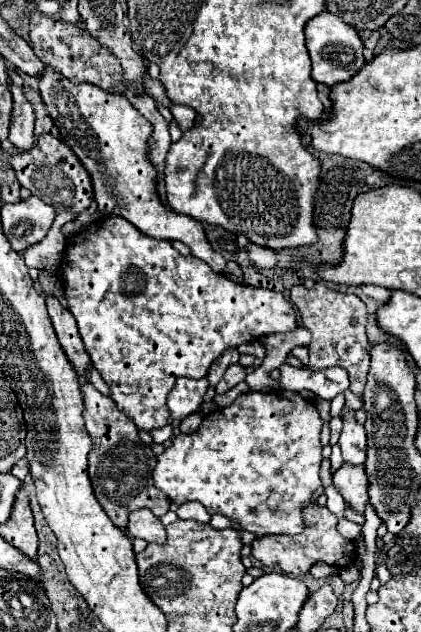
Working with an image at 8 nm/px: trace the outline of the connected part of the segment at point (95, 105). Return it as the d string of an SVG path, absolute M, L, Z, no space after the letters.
M49 67L39 79L39 93L63 141L89 171L97 213L101 217L125 217L149 237L181 241L191 249L191 255L203 259L215 273L223 273L227 261L213 251L203 225L161 203L157 195L157 169L149 161L149 137L153 127L131 107L125 95L113 95L89 83L73 85Z

